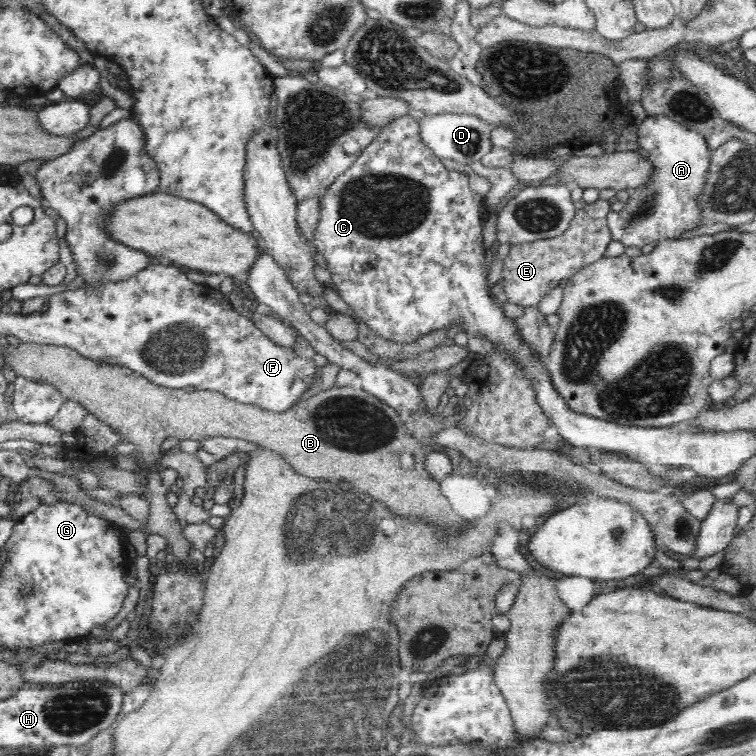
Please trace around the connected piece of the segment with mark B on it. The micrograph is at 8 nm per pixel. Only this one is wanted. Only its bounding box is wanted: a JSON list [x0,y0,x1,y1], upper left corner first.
[1,341,467,571]

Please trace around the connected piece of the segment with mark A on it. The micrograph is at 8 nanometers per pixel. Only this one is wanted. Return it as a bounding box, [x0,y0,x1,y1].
[607,115,711,248]

